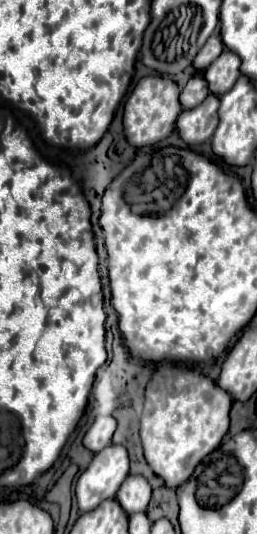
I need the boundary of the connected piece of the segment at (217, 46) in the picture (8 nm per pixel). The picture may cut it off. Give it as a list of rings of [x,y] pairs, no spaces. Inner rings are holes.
[[[219,28],[213,32],[213,36],[209,36],[209,40],[203,44],[201,52],[197,52],[195,60],[193,60],[193,66],[195,70],[205,70],[223,50],[223,42],[219,38]]]

